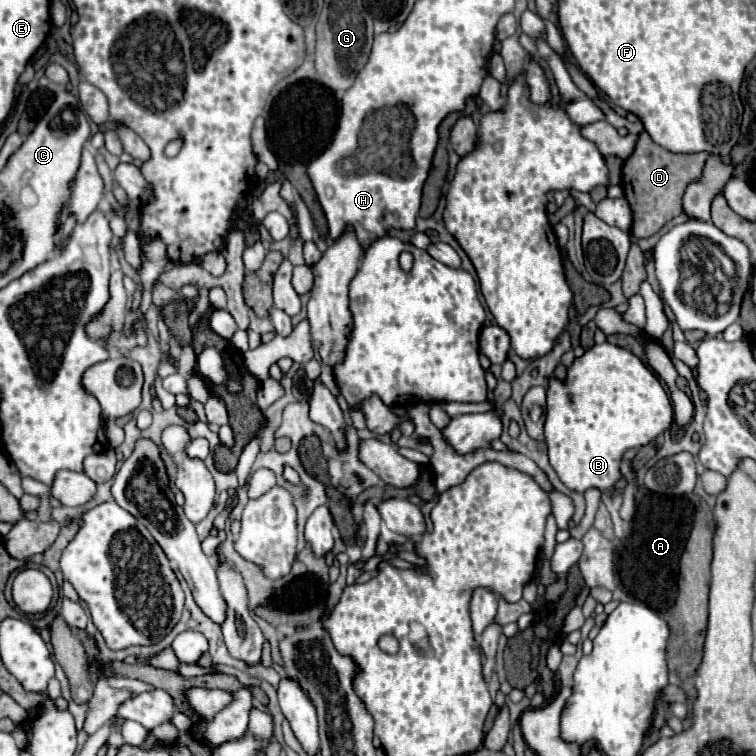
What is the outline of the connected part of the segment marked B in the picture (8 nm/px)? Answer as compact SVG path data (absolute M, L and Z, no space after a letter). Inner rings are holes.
M612 343L594 345L582 357L576 357L568 367L564 381L550 377L546 403L544 437L548 445L550 465L558 473L560 481L576 493L598 489L604 495L616 495L616 483L622 479L620 463L624 453L632 447L648 445L674 423L674 407L658 377L646 365L642 365L642 361L634 353Z

